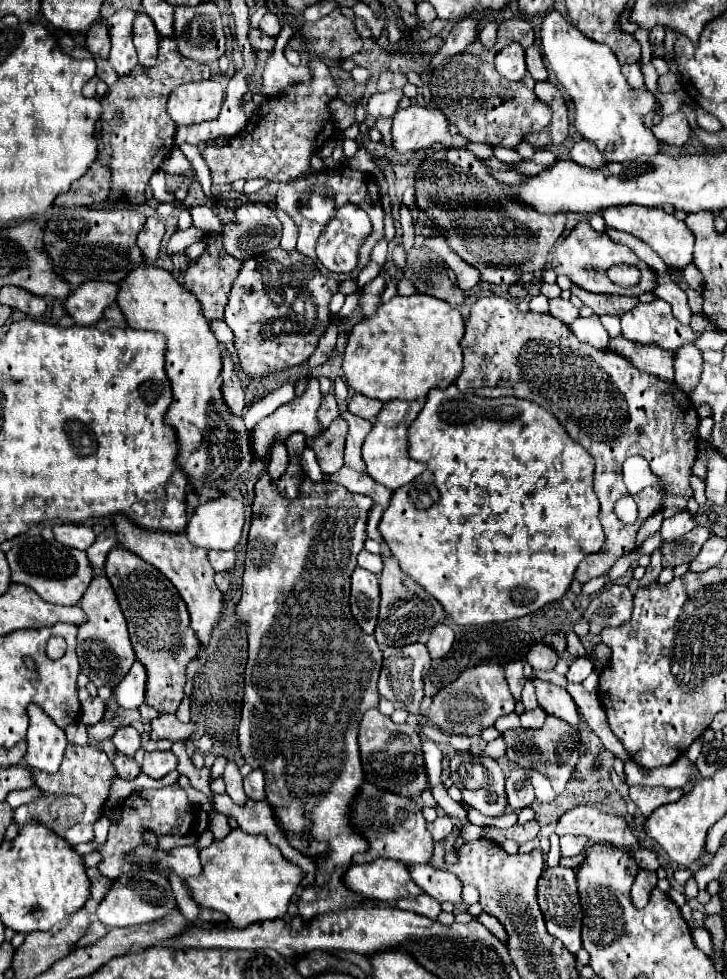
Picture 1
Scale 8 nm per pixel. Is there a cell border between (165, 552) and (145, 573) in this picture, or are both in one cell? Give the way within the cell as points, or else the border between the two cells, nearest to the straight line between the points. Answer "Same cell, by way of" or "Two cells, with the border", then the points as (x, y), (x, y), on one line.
Two cells, with the border (130, 550), (143, 558), (145, 562), (149, 562), (157, 570), (160, 570), (173, 585)

